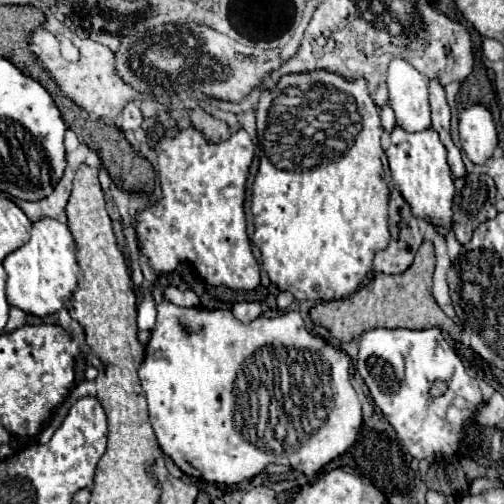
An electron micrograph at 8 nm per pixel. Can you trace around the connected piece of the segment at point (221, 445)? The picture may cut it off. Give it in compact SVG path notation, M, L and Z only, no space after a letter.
M163 300L157 304L157 322L151 330L149 348L145 352L145 360L139 368L141 388L145 392L147 404L149 404L149 418L151 426L155 430L159 448L189 476L203 478L207 482L215 484L241 484L245 480L251 480L253 476L261 474L269 464L289 464L299 472L305 472L307 476L317 474L325 464L329 464L333 458L341 456L357 438L357 432L361 428L361 402L351 386L349 380L349 356L325 342L319 336L313 336L297 310L289 310L277 318L265 318L257 316L251 324L243 324L235 320L231 310L207 310L207 308L181 308L171 304L169 300Z

